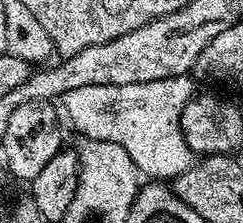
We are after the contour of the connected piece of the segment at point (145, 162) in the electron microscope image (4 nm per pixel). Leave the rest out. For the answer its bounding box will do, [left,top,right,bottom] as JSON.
[79,74,197,180]

